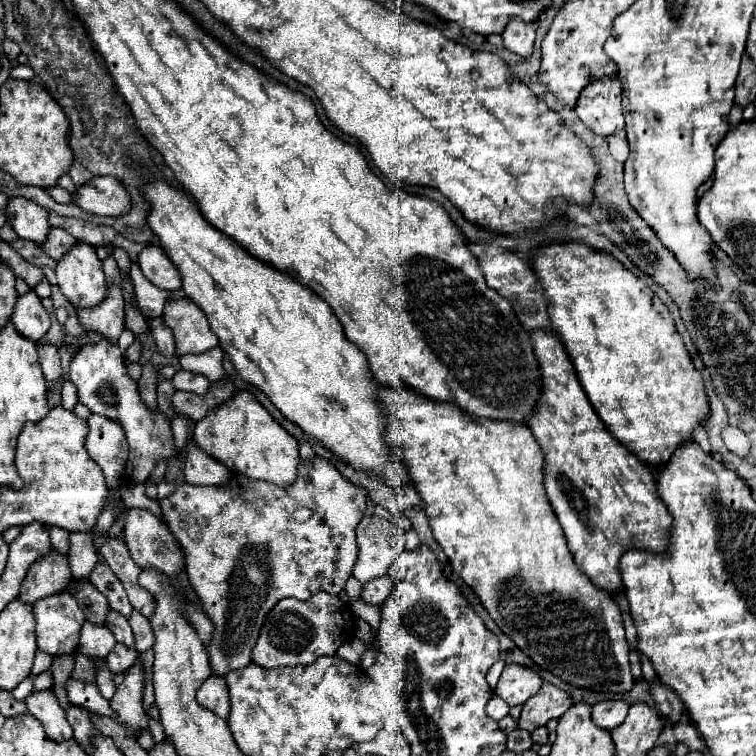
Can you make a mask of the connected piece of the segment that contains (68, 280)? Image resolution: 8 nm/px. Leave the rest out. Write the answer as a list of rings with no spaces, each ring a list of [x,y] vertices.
[[[89,243],[75,245],[57,263],[57,285],[75,309],[97,307],[107,297],[103,263]]]

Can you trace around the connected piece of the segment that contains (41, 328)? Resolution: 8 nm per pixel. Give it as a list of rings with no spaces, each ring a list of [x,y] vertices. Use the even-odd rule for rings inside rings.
[[[29,291],[27,295],[17,299],[11,323],[15,325],[17,333],[27,337],[29,341],[39,341],[51,327],[49,313],[43,309],[41,299],[35,295],[35,291]]]

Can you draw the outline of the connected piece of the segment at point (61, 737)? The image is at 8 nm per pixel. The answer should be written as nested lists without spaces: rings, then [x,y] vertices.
[[[51,689],[41,691],[41,693],[31,693],[25,699],[25,703],[27,703],[29,713],[41,721],[41,725],[51,741],[61,743],[61,741],[73,739],[73,729],[67,723],[65,711],[61,709],[61,705]]]

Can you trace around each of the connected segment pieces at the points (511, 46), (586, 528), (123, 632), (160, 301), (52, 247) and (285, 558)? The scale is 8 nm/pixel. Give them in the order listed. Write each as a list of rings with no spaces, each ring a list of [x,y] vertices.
[[[513,19],[513,21],[509,21],[509,25],[503,33],[503,43],[511,53],[517,53],[527,59],[533,53],[535,27],[523,23],[521,19]]]
[[[531,331],[543,373],[543,393],[529,419],[545,453],[545,489],[581,571],[611,595],[623,591],[619,559],[629,549],[667,551],[673,517],[657,493],[655,475],[607,431],[591,407],[563,343],[545,331]]]
[[[109,611],[107,619],[105,619],[105,625],[107,625],[107,629],[111,629],[117,643],[123,643],[129,649],[135,649],[133,631],[131,631],[131,627],[129,627],[129,623],[127,623],[127,619],[123,615],[119,615],[117,611]]]
[[[137,262],[131,263],[130,275],[134,283],[134,293],[137,306],[147,318],[162,316],[165,301],[171,297],[171,292],[159,289],[144,276]]]
[[[55,227],[55,229],[51,229],[47,241],[43,243],[43,251],[45,251],[47,255],[51,255],[55,261],[59,261],[75,243],[77,243],[75,237],[71,237],[65,229]]]
[[[315,457],[311,463],[301,463],[299,471],[297,471],[297,481],[293,485],[289,485],[289,489],[285,487],[277,487],[265,481],[253,481],[253,479],[245,479],[239,475],[233,475],[231,481],[225,487],[199,487],[199,485],[179,485],[169,497],[161,499],[161,511],[163,511],[163,519],[167,523],[167,527],[171,529],[171,533],[177,537],[177,541],[181,543],[183,551],[185,551],[185,561],[187,561],[187,577],[189,583],[193,587],[193,591],[197,593],[197,597],[201,599],[203,611],[207,613],[207,617],[213,621],[215,625],[215,633],[211,637],[211,641],[205,645],[207,653],[209,653],[209,663],[211,663],[211,671],[213,675],[225,677],[229,671],[233,669],[245,669],[251,663],[251,651],[253,645],[257,643],[257,637],[261,633],[261,627],[265,623],[267,613],[275,607],[277,601],[285,599],[285,597],[295,597],[299,601],[307,601],[311,595],[315,595],[317,591],[327,591],[333,595],[339,595],[345,587],[345,581],[351,577],[351,569],[353,563],[357,561],[357,543],[355,543],[355,527],[359,525],[359,521],[363,519],[365,513],[365,501],[367,501],[367,491],[361,487],[355,487],[351,481],[347,481],[329,461]]]

